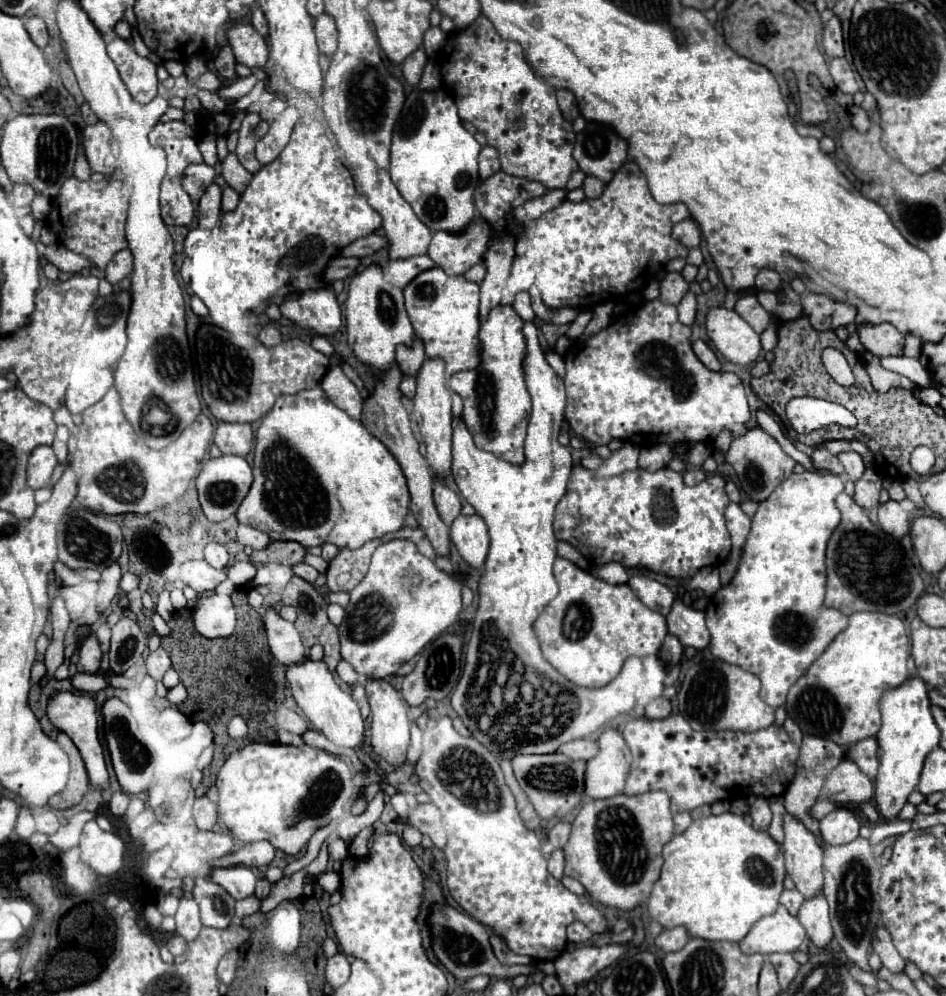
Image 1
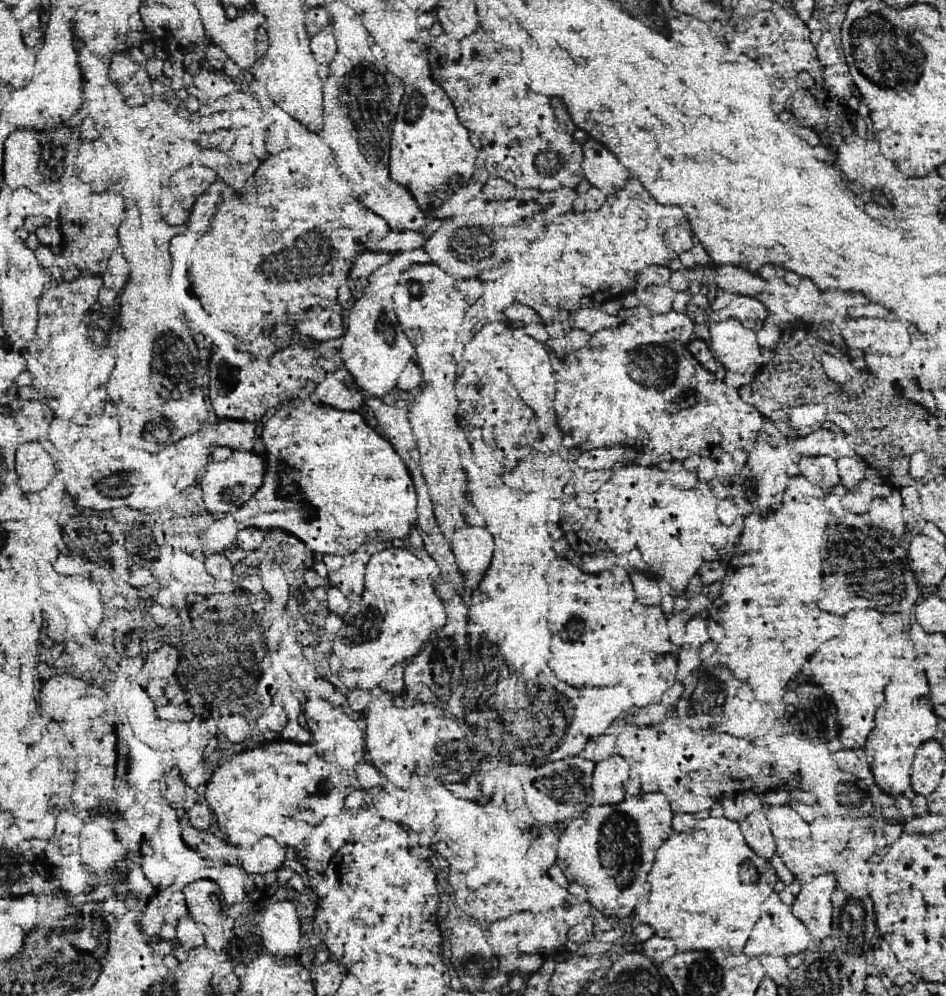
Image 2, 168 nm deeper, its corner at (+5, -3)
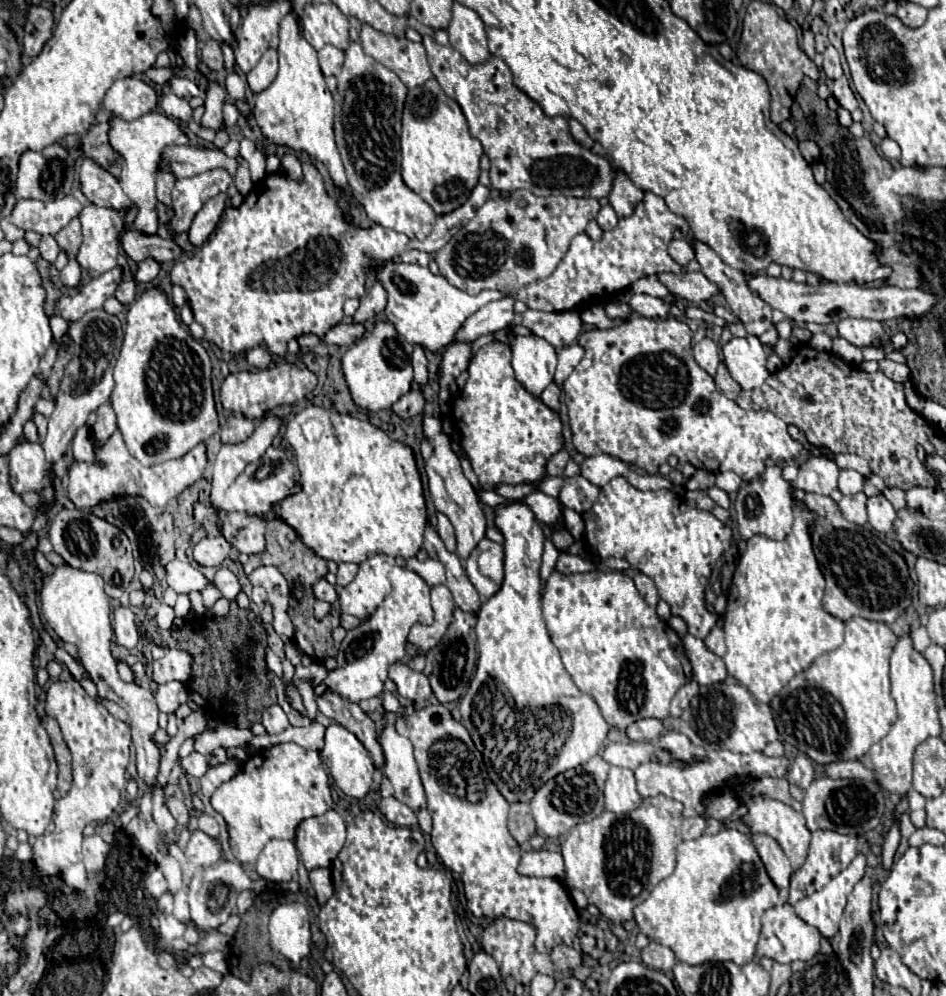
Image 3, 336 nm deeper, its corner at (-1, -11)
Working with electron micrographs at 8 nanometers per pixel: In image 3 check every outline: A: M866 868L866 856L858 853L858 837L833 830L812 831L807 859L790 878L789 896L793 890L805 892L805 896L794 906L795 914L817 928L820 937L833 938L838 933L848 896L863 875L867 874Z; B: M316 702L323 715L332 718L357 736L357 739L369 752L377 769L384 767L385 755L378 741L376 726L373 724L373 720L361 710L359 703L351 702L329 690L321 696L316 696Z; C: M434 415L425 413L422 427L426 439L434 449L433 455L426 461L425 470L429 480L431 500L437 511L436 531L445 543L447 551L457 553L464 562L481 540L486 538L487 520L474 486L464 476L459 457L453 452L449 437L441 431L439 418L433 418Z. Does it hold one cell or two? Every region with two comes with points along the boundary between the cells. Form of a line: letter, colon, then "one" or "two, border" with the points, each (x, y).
A: two, border (857, 852), (846, 867), (822, 887), (805, 896)
B: one
C: two, border (437, 512), (440, 511), (453, 528), (456, 552)

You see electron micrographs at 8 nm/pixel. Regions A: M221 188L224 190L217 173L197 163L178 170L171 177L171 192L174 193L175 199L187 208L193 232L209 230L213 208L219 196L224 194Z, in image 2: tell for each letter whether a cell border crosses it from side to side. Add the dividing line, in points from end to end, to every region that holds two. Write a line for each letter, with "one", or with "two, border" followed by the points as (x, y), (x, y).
A: two, border (217, 180), (198, 196), (196, 202), (188, 211)

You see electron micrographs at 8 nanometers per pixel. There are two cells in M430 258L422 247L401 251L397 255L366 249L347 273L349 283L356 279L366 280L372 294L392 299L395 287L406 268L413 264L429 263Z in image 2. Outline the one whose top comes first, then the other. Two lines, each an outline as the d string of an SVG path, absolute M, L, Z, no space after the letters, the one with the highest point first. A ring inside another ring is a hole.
M422 247L414 250L401 251L393 255L392 260L377 268L375 272L367 278L369 290L372 294L381 296L381 298L392 299L395 287L406 268L413 264L429 263L430 258Z
M366 249L354 263L350 264L347 280L349 283L356 279L367 280L370 274L389 262L389 260L392 260L392 258L393 255L390 255L390 253L374 252L371 249Z

